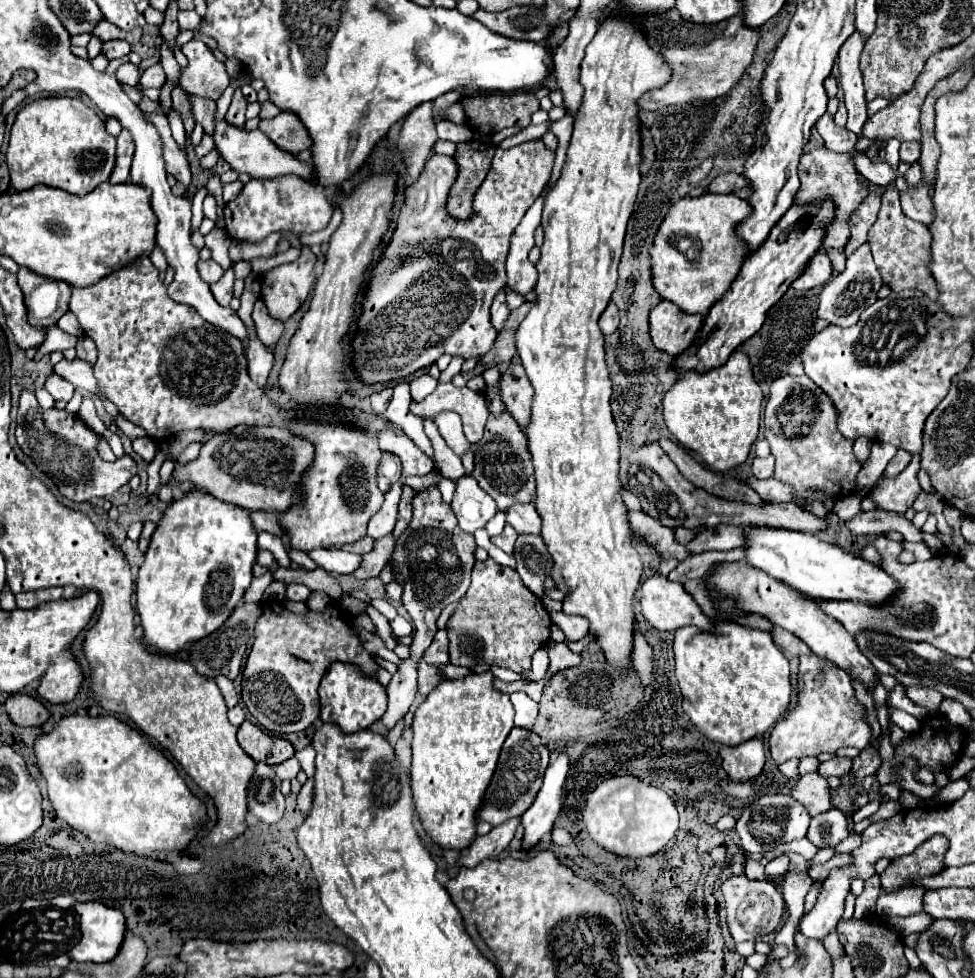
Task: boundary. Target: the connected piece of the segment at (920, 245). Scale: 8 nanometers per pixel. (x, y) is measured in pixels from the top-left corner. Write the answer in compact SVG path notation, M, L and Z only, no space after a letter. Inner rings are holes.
M891 181L887 191L883 193L883 205L879 209L877 221L869 229L867 243L881 273L883 285L891 287L893 293L899 293L903 289L917 289L931 301L937 299L937 289L933 289L933 279L929 277L929 229L927 225L921 225L901 213L895 181Z

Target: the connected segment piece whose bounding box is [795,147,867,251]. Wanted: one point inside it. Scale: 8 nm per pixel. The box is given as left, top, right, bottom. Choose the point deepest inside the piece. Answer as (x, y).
(824, 174)

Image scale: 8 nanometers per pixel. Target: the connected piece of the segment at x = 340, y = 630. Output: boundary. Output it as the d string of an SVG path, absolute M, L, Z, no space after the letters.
M263 599L261 617L255 623L253 635L255 643L243 669L241 697L259 725L273 733L305 731L319 717L317 687L331 663L353 663L367 677L375 677L381 669L351 631L347 615L335 601L331 601L331 607L327 605L327 611L323 613L307 611L305 615L297 615L277 599Z

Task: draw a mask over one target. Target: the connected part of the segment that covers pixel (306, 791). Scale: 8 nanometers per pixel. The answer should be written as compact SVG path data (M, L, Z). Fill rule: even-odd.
M307 779L307 783L301 787L301 793L297 795L297 807L303 811L303 813L309 813L311 807L313 807L313 783L315 779Z

